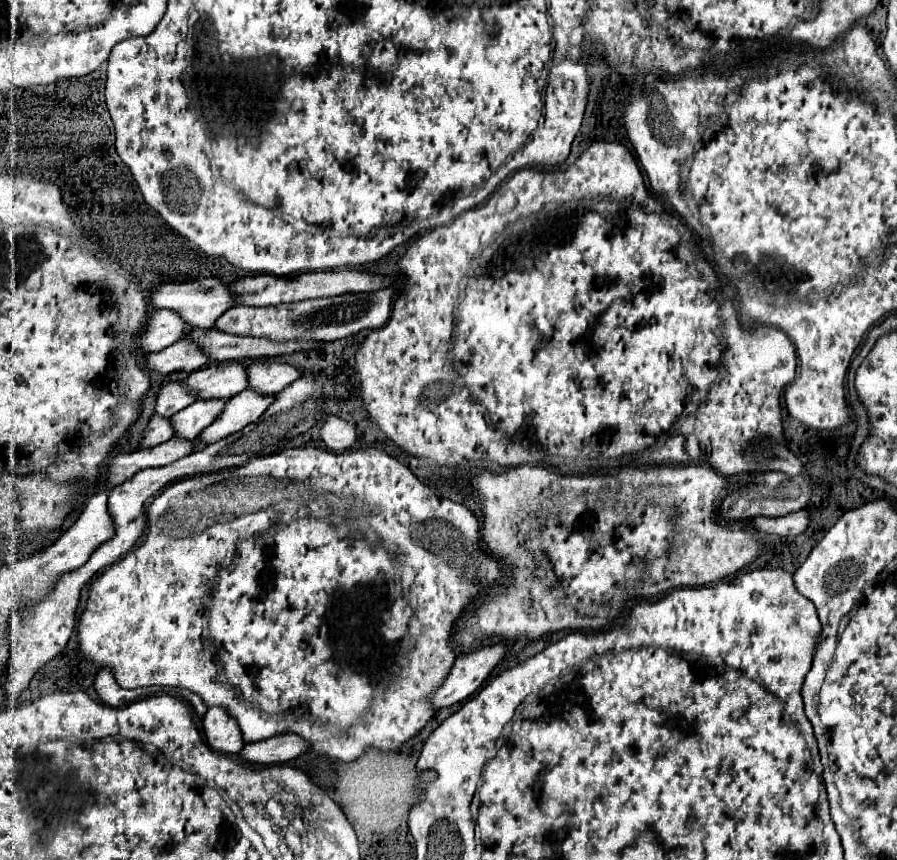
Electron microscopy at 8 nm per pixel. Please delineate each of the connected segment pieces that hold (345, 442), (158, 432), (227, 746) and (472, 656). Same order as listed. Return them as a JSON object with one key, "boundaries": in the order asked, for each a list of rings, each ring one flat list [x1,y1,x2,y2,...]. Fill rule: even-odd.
{"boundaries":[[[328,414,320,428,320,438,330,450,340,452,340,450,350,448,356,442,356,430,350,422,346,422,334,414]],[[152,416,146,430,142,432,142,440,140,440,140,448,152,448,152,446,158,446,166,440,170,440,174,436,174,430,170,426,170,420,168,418,162,418,162,416]],[[208,708,202,720,202,730,208,746,214,748,216,752,238,754,244,746,236,720,230,718,226,712,222,712,222,708]],[[500,642,460,654,448,678,442,682,442,688,432,696,432,704,436,708,444,708,466,700,484,684,484,680,502,662,504,656,506,646]]]}

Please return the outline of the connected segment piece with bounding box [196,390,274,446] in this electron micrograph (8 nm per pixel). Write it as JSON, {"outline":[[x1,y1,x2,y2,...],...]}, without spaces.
{"outline":[[244,390,244,392,236,394,234,398,226,400,224,410,216,416,216,420,210,426,206,426,198,434,196,440,206,446,206,444,214,444,234,432,240,432,250,422,256,422,272,402,274,402,274,396,258,396,258,392]]}

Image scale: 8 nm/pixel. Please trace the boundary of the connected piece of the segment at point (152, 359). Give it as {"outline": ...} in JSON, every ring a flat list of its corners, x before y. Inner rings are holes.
{"outline":[[178,340,170,344,168,348,148,354,146,356,146,368,158,374,170,374,170,372,194,372,202,366,206,366,208,360,200,356,198,348,194,344,186,344,186,340]]}

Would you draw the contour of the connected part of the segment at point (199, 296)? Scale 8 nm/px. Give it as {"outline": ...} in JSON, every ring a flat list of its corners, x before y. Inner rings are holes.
{"outline":[[202,278,202,280,192,280,192,282,168,282,168,284,156,284,152,288,152,306,154,308,168,308,174,310,176,314,182,316,190,326,198,324,200,328,212,328,214,320,222,316,232,304,232,296,228,294,228,286,218,280,218,278]]}

